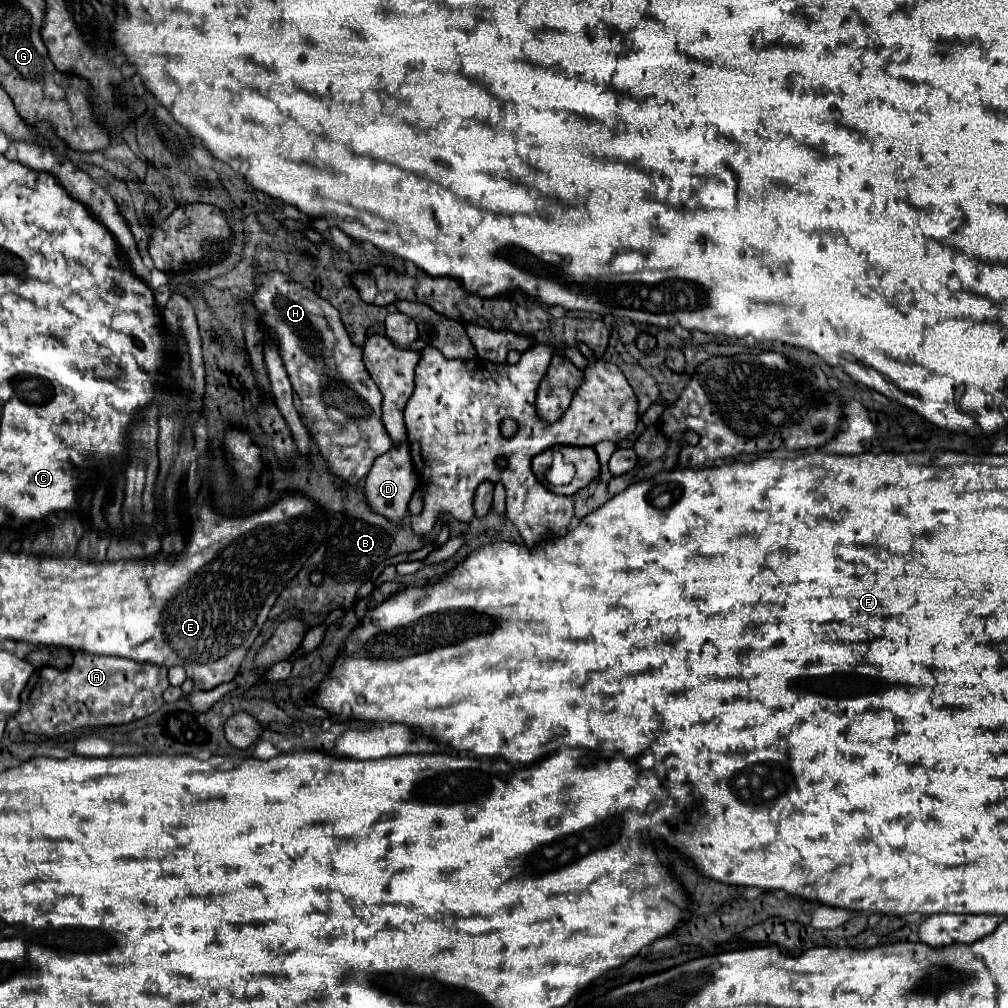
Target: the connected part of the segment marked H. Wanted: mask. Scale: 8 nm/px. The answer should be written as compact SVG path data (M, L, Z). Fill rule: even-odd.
M267 272L255 276L253 304L257 306L265 332L277 332L279 336L279 350L293 390L299 396L303 418L307 420L311 434L317 440L323 458L329 462L331 472L341 476L347 484L357 484L371 470L375 458L391 448L391 438L381 420L381 392L363 364L361 348L355 348L351 344L339 312L327 300L317 296L313 290L307 290L301 284L293 282L283 272Z

